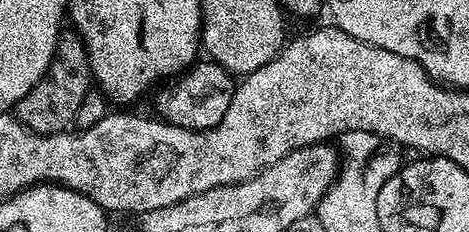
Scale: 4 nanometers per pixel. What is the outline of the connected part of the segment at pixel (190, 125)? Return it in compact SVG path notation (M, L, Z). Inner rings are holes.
M212 61L194 62L193 66L184 73L178 74L172 81L166 82L158 90L157 111L166 123L173 123L176 127L191 129L192 131L206 131L219 121L223 121L223 113L227 113L227 105L231 105L231 97L235 90L234 76L224 67Z

